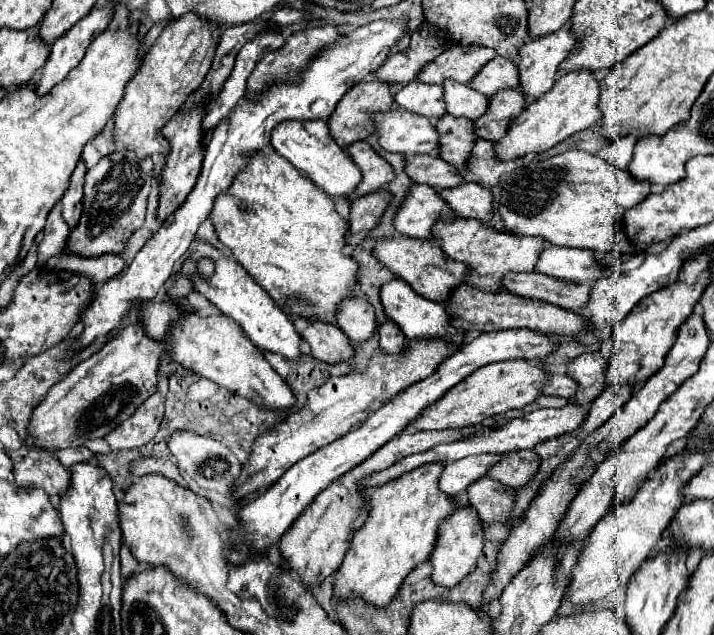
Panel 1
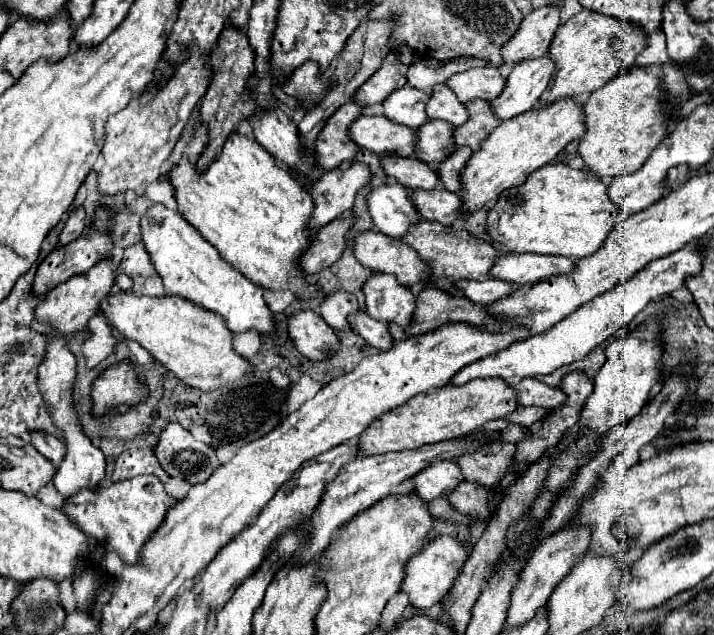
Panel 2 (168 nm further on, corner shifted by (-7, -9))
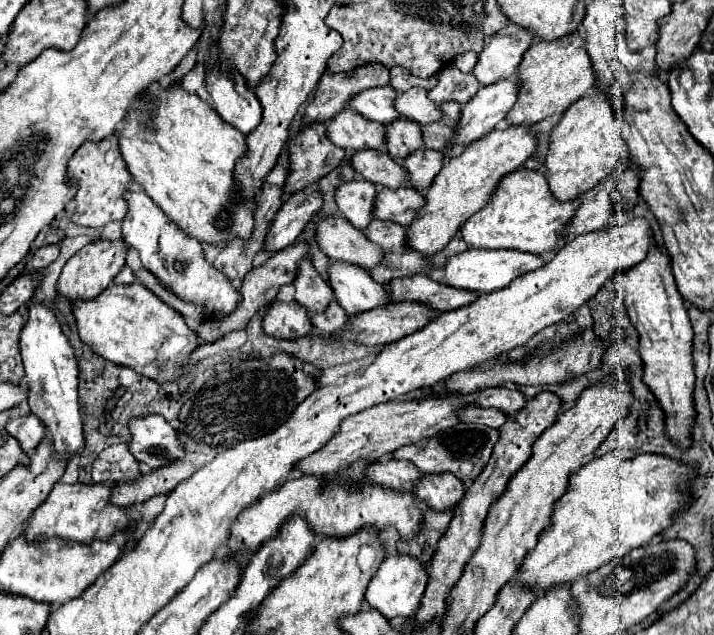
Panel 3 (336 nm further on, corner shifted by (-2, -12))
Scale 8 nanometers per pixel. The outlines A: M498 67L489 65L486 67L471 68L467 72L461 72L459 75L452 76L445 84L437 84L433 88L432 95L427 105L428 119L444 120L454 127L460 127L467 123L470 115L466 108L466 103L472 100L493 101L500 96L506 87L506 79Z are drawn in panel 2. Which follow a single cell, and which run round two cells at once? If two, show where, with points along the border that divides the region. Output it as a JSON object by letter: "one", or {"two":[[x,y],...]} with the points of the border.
{"A":{"two":[[447,83],[447,86],[455,95],[465,103]]}}

